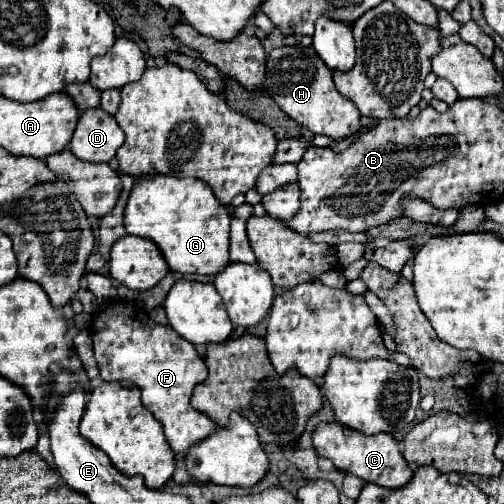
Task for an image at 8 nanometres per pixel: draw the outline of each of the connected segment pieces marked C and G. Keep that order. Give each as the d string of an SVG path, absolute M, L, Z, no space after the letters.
M338 422L320 424L320 428L316 428L316 432L314 432L314 448L316 448L318 456L332 460L336 470L354 474L364 482L378 484L378 486L384 486L390 490L406 486L414 476L412 466L400 454L398 442L394 440L394 436L388 436L388 434L364 436L362 432L352 432L352 428L344 428Z
M146 176L144 180L136 180L136 184L130 192L126 210L124 210L124 226L126 226L128 234L152 240L160 248L160 252L172 272L216 276L230 262L230 252L228 252L228 248L230 248L230 212L224 204L220 204L220 200L214 196L212 188L204 182L200 182L198 178L176 178L176 176L148 178Z

